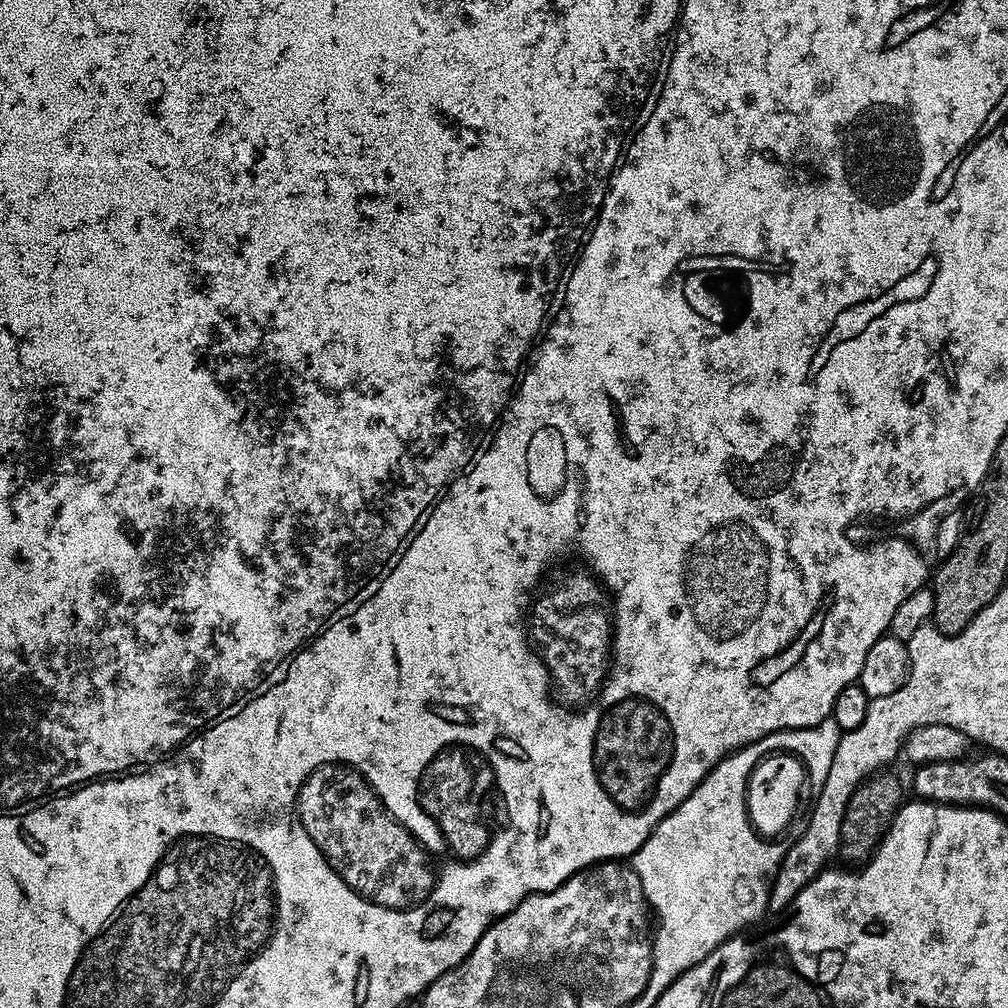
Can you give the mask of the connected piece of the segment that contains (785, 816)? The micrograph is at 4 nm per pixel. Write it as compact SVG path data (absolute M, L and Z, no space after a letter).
M831 718L816 724L812 728L784 728L780 732L771 732L770 735L756 740L752 744L745 744L742 748L728 753L723 760L713 764L706 778L679 806L650 834L650 838L642 845L636 855L631 857L631 867L636 869L640 885L644 891L645 901L654 913L654 955L652 957L652 973L648 976L648 984L639 998L639 1003L650 1006L660 995L668 991L668 987L676 983L687 968L692 968L699 960L705 960L712 951L731 936L743 933L760 915L768 912L768 893L770 881L776 875L776 869L784 861L785 854L792 849L796 839L804 833L808 825L808 814L812 805L816 803L816 795L822 790L826 774L830 772L830 762L834 760L834 750L838 746L842 729Z

